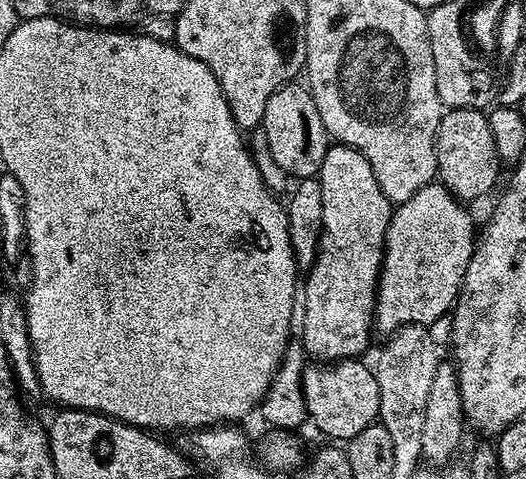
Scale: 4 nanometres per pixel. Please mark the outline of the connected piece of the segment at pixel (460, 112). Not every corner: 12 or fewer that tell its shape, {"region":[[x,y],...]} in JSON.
{"region":[[445,110],[437,178],[459,201],[498,183],[489,116]]}

